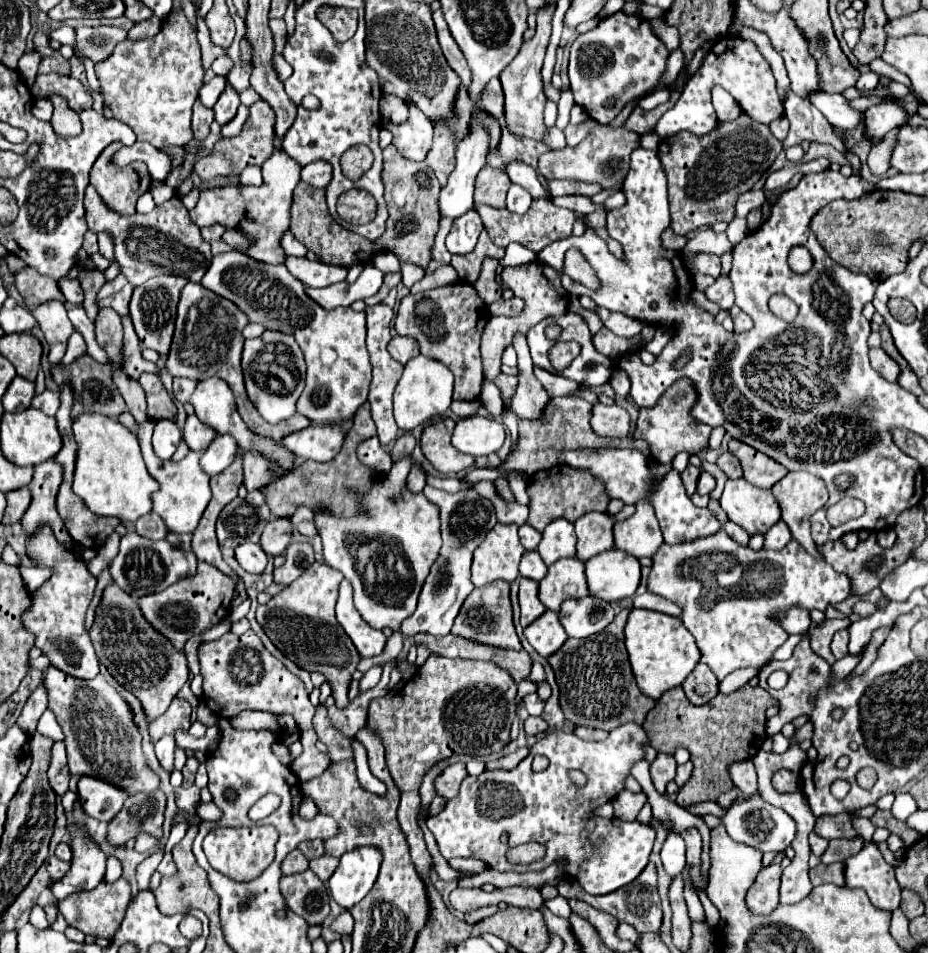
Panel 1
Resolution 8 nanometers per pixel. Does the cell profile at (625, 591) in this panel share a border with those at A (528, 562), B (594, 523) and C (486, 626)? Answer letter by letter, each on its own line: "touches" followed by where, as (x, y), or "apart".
A: apart
B: touches (598, 554)
C: apart

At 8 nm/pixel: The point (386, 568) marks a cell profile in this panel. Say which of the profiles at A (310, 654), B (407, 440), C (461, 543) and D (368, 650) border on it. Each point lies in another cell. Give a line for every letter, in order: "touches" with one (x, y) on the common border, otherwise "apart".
A: touches (335, 569)
B: touches (401, 457)
C: touches (435, 559)
D: touches (356, 608)

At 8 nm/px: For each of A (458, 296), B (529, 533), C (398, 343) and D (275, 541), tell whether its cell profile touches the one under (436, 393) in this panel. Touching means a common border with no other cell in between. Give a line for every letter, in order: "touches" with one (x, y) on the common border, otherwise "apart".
A: touches (446, 367)
B: apart
C: touches (411, 357)
D: apart

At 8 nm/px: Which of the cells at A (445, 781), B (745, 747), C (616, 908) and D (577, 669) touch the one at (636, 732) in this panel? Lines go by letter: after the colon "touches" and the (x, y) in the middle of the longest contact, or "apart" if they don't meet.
A: touches (458, 789)
B: touches (646, 733)
C: touches (630, 882)
D: touches (625, 723)

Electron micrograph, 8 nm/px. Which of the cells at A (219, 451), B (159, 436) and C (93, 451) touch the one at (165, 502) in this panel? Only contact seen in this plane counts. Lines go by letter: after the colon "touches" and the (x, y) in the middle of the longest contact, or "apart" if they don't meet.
A: touches (201, 467)
B: touches (152, 446)
C: touches (147, 469)

